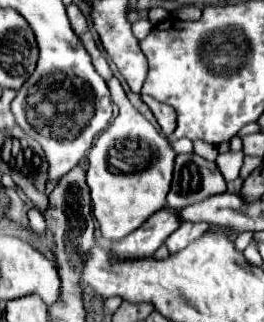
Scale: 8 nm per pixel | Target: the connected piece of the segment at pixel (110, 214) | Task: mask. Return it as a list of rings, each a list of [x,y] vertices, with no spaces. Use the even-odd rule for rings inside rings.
[[[112,77],[108,89],[112,93],[112,99],[120,107],[120,113],[92,145],[88,153],[86,181],[92,191],[92,211],[98,219],[102,237],[116,241],[138,229],[150,215],[166,207],[166,195],[170,191],[176,153],[170,147],[168,139],[158,133],[158,129],[130,105],[118,79]],[[122,167],[148,169],[138,173],[122,173]]]

